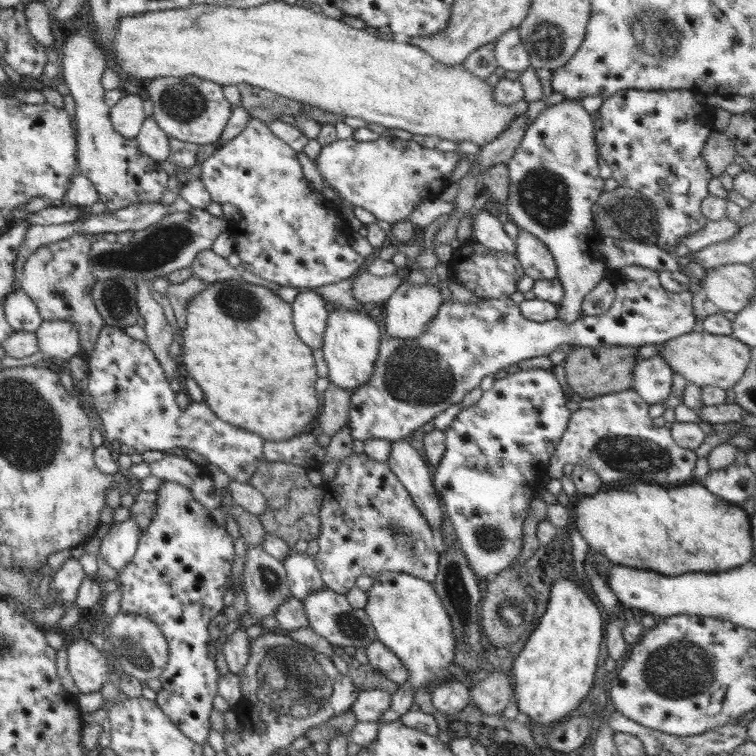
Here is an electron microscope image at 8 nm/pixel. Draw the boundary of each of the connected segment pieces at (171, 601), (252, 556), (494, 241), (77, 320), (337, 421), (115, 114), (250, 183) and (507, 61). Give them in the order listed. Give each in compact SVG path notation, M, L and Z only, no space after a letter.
M163 480L155 493L158 495L157 513L146 530L141 531L133 559L122 570L118 570L116 581L120 584L122 597L120 612L140 614L154 622L162 632L169 648L169 661L159 676L162 688L157 692L155 702L174 725L203 747L210 734L209 718L220 677L215 663L218 651L208 632L208 624L212 618L223 614L224 595L233 585L234 540L224 527L216 525L209 511L194 498L187 486L178 481Z
M248 545L244 560L244 588L248 614L260 623L263 618L276 614L278 606L292 598L288 576L281 560L270 556L260 545Z
M484 209L475 210L472 220L472 236L474 241L498 252L515 254L515 240L508 237L503 225L496 216Z
M74 234L64 240L40 246L21 266L19 288L38 307L43 320L63 320L75 324L80 339L80 355L88 355L93 350L101 328L105 325L94 304L91 293L97 278L90 272L89 252L91 238Z
M331 382L324 394L324 405L322 406L319 422L322 432L332 436L349 420L352 392Z
M130 94L118 100L110 109L110 122L118 135L126 139L136 139L147 116L143 110L144 102L138 94Z
M251 118L240 135L228 141L228 143L222 144L220 148L217 148L210 158L204 160L201 167L202 175L200 179L204 183L206 190L209 192L211 200L219 203L233 204L236 208L239 208L239 211L241 212L241 219L231 225L229 231L236 238L235 253L240 257L240 267L242 270L249 270L256 276L260 276L260 278L264 278L264 280L270 280L270 282L276 282L276 284L280 284L281 286L305 289L324 286L325 284L334 284L335 282L346 280L354 273L358 272L358 270L362 268L362 265L367 263L368 260L366 258L358 254L354 248L350 247L352 231L338 215L338 212L335 211L334 205L328 203L322 193L319 193L316 189L311 189L308 186L304 174L302 174L302 166L299 164L297 153L280 140L280 138L274 136L270 131L268 124Z
M517 28L507 30L502 36L495 40L494 54L497 65L503 70L522 72L531 66L528 53L521 41Z

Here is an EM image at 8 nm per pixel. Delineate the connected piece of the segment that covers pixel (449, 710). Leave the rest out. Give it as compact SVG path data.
M446 681L431 691L434 710L445 712L446 716L457 714L471 702L470 689L460 681Z

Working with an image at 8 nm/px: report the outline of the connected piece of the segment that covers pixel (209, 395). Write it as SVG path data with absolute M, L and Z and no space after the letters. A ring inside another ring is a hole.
M240 278L238 280L223 280L222 282L208 283L202 292L193 296L187 303L185 316L187 320L186 329L182 332L184 342L181 346L182 354L184 354L184 366L190 378L194 378L198 386L202 389L202 392L204 392L204 402L214 411L214 414L220 420L242 428L242 430L255 432L265 441L288 440L304 431L304 428L308 426L308 422L318 412L318 406L320 406L318 398L316 397L317 390L315 389L315 382L319 377L315 366L315 358L313 357L313 349L306 346L295 331L291 304L282 300L272 289L248 283ZM232 312L244 312L244 314L246 312L252 312L252 314L244 320L244 318L232 316Z

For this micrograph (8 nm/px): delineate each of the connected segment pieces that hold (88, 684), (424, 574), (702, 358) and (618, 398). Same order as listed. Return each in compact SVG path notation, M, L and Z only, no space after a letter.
M84 636L79 640L67 640L68 670L81 693L98 692L104 682L110 681L108 656L102 655Z
M352 453L338 464L334 478L323 485L326 490L319 515L321 531L317 538L319 551L314 561L325 588L346 595L360 576L376 578L380 572L402 572L433 583L439 572L439 553L434 547L432 529L414 504L413 498L387 463L378 462L366 453Z
M692 330L688 334L681 334L662 343L658 355L672 368L673 374L682 375L688 383L697 384L700 388L719 386L730 391L744 375L751 357L751 349L746 343L732 336Z
M632 389L582 399L579 408L571 412L568 426L549 458L546 477L562 478L564 466L574 464L592 468L603 483L628 480L636 484L656 482L661 485L692 478L698 460L695 451L678 446L670 429L654 425L648 407Z

